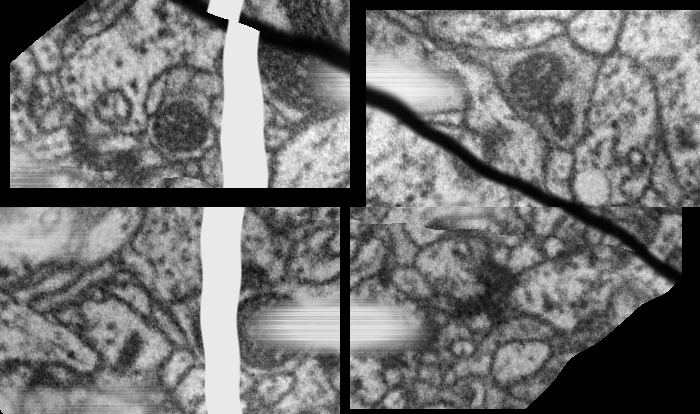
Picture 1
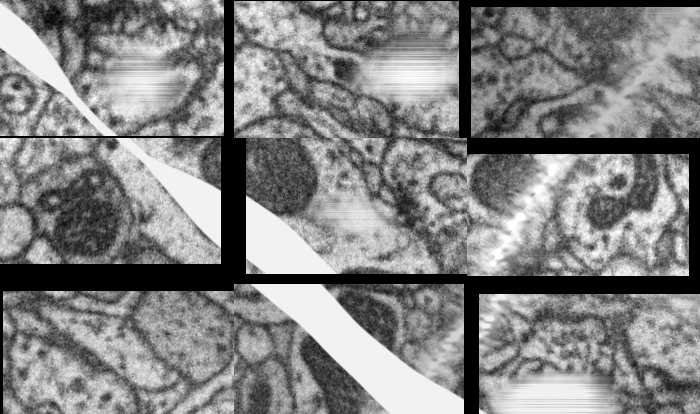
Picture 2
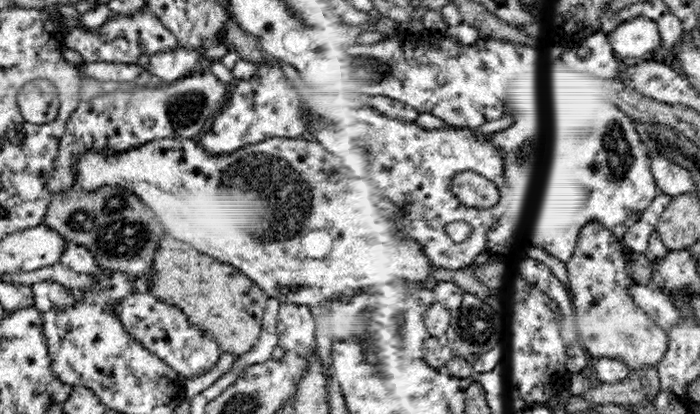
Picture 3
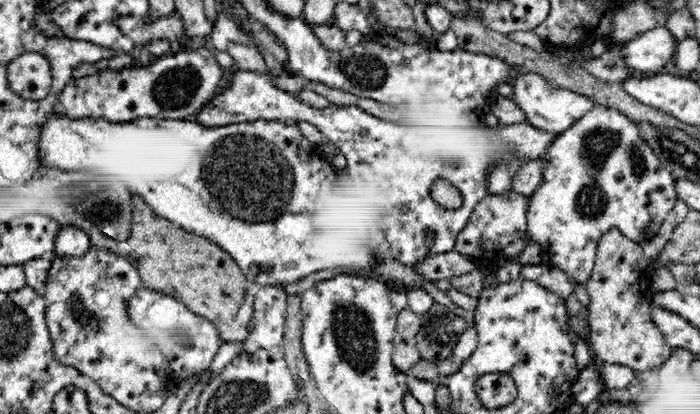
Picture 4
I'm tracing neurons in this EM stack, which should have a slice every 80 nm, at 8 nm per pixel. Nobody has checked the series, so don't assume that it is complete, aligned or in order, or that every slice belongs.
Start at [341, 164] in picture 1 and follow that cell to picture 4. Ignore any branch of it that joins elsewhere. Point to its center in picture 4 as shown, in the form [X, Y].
[258, 189]

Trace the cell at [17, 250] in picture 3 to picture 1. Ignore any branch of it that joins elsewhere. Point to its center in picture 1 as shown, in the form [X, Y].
[595, 27]

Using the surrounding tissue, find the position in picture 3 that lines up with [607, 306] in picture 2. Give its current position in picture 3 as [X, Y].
[552, 296]

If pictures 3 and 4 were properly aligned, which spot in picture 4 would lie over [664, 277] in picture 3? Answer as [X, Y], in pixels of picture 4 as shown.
[674, 290]

